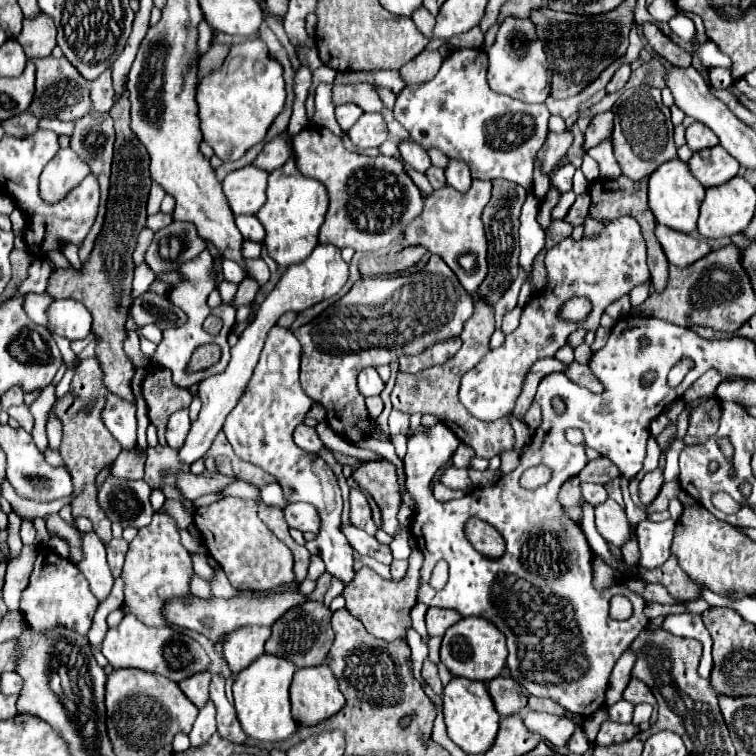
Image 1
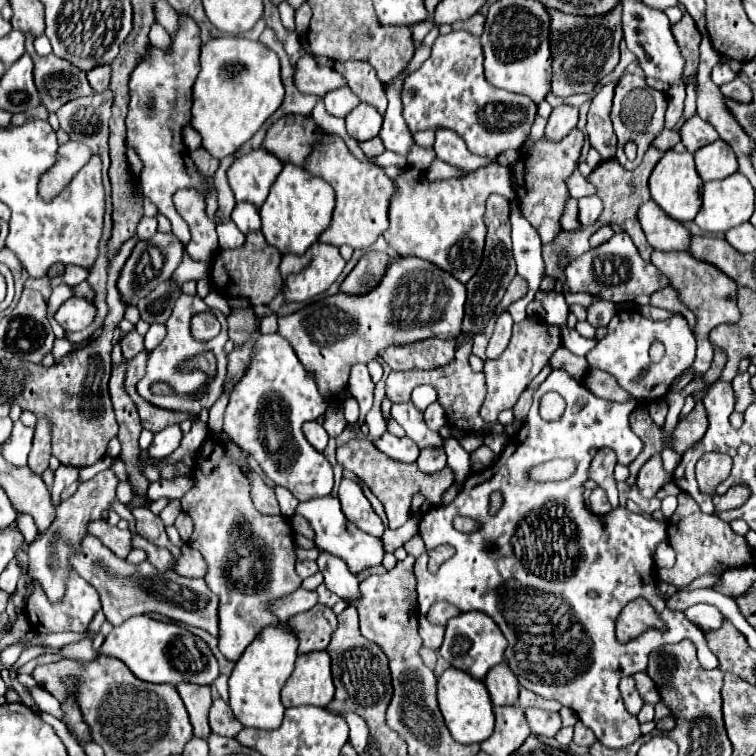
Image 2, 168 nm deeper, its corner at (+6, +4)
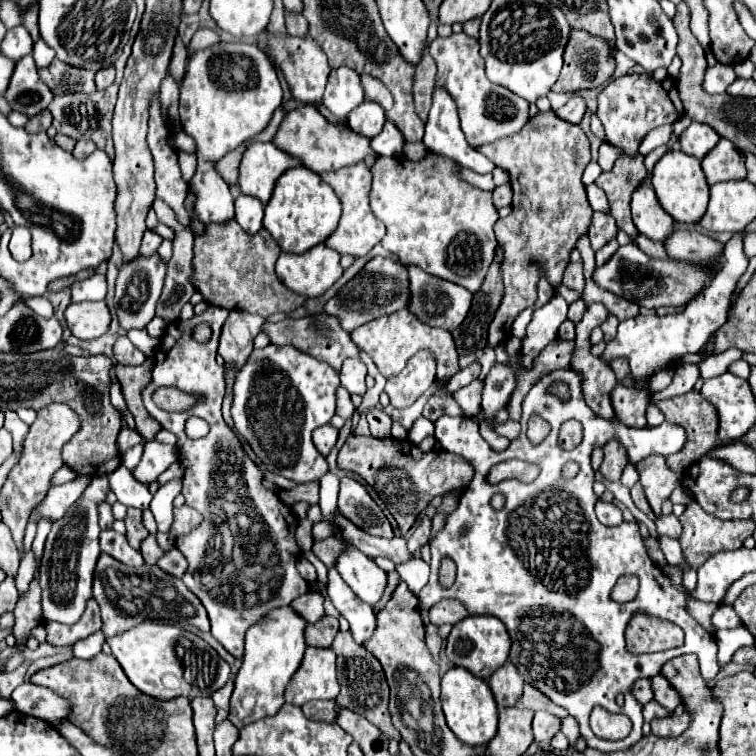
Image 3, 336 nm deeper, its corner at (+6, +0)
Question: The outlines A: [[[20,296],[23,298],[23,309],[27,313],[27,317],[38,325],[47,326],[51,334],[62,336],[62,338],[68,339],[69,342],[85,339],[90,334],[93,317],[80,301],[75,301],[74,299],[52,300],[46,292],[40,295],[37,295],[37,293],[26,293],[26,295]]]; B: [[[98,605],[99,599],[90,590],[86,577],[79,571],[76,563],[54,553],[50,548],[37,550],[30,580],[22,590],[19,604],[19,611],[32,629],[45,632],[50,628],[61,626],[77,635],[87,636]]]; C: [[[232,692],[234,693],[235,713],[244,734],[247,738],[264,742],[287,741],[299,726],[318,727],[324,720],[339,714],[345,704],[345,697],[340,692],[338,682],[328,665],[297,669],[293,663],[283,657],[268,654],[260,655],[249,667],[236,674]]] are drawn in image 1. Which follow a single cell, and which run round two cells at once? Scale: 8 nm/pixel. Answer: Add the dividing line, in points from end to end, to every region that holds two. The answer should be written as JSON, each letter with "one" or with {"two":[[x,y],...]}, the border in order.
{"A":{"two":[[52,300],[46,308],[47,325]]},"B":"one","C":{"two":[[297,669],[292,675],[288,691],[290,714],[298,726]]}}

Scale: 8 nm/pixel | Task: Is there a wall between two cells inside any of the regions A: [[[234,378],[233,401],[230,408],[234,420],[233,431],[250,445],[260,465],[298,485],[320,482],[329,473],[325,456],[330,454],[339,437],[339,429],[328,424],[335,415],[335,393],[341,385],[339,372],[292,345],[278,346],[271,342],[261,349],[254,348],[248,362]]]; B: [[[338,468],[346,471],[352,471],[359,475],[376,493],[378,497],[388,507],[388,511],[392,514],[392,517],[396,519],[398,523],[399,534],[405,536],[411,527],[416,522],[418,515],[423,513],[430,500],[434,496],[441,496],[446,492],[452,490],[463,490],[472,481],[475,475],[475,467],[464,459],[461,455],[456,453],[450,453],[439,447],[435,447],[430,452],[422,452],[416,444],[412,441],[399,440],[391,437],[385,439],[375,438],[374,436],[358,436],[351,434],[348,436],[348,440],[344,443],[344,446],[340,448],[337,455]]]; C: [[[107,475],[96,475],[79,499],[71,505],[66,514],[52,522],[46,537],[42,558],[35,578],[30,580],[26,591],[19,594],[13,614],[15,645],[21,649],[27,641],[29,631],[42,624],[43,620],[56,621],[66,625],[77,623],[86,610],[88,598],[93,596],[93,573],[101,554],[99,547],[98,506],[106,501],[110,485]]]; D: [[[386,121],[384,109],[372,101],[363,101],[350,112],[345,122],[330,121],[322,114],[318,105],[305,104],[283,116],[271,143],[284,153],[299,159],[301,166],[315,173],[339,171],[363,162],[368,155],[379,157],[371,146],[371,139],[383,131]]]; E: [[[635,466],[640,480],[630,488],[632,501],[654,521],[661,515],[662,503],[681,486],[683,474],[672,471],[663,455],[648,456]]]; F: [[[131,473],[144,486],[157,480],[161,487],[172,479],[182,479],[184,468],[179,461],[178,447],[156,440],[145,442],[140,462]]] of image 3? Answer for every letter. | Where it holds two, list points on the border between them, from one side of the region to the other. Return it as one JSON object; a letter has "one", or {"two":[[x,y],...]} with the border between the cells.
{"A":{"two":[[327,424],[318,426],[311,433],[311,441],[315,448],[324,456]]},"B":"one","C":{"two":[[36,577],[40,587],[40,604],[43,619]]},"D":{"two":[[346,122],[350,129],[370,139]]},"E":{"two":[[639,482],[651,510],[656,515]]},"F":{"two":[[178,461],[175,460],[157,479]]}}

